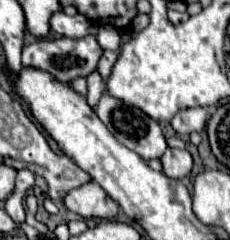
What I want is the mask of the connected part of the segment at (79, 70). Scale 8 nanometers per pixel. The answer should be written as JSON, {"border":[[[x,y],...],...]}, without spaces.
{"border":[[[94,35],[84,39],[52,39],[52,41],[34,41],[22,49],[22,65],[46,69],[54,73],[60,81],[72,81],[76,77],[88,77],[96,67],[102,55]]]}

